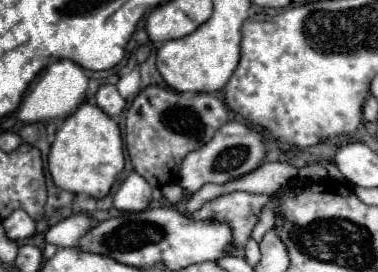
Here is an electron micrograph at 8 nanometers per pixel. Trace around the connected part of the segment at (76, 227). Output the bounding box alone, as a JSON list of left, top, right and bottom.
[46,214,96,248]

